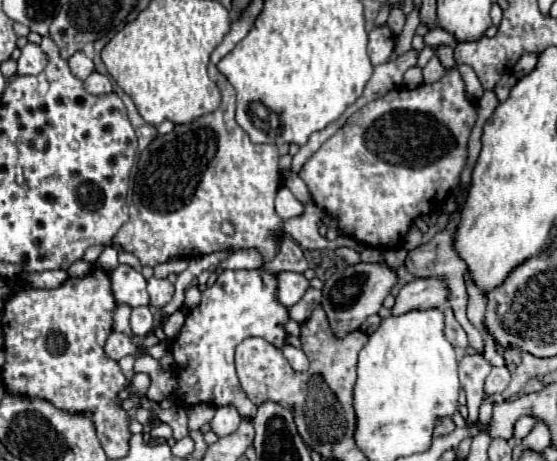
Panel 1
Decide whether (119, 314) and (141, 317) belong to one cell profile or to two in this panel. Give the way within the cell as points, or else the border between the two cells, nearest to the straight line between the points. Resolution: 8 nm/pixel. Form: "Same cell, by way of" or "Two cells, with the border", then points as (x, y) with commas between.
Two cells, with the border (132, 308), (130, 317), (130, 327), (132, 335)

